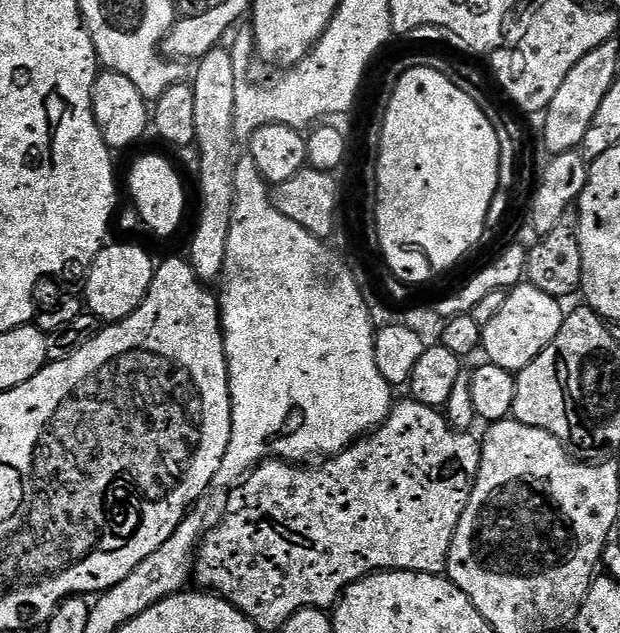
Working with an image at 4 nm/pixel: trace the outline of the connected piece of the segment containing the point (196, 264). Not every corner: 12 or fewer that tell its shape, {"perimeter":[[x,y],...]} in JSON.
{"perimeter":[[234,59],[195,62],[200,218],[186,259],[219,282],[236,202]]}

